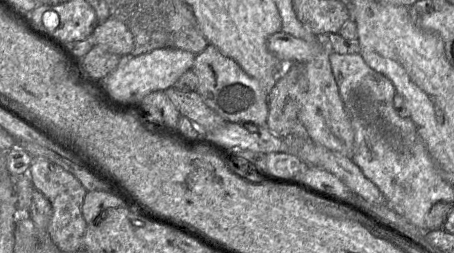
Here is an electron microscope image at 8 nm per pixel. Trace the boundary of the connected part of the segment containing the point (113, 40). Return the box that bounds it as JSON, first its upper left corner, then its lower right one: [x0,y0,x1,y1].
[92,16,134,57]

